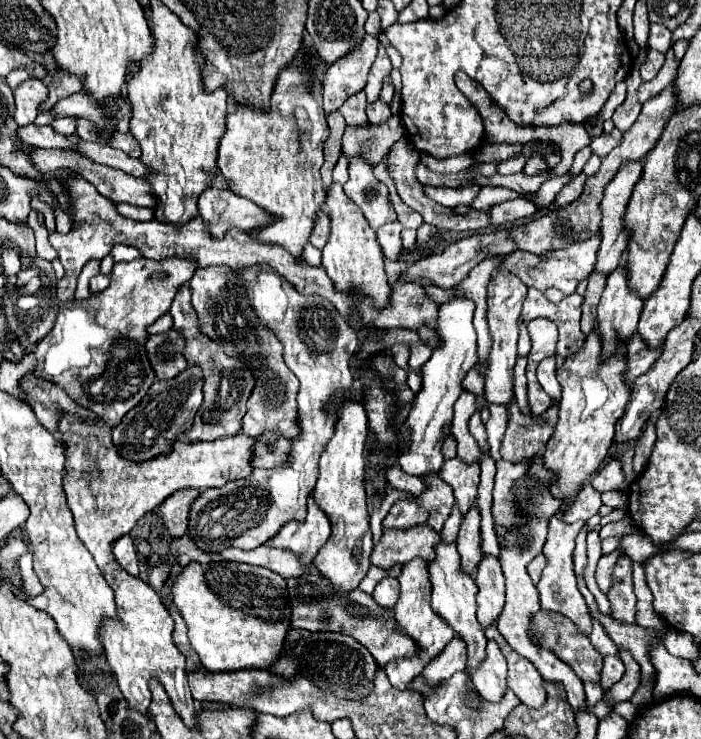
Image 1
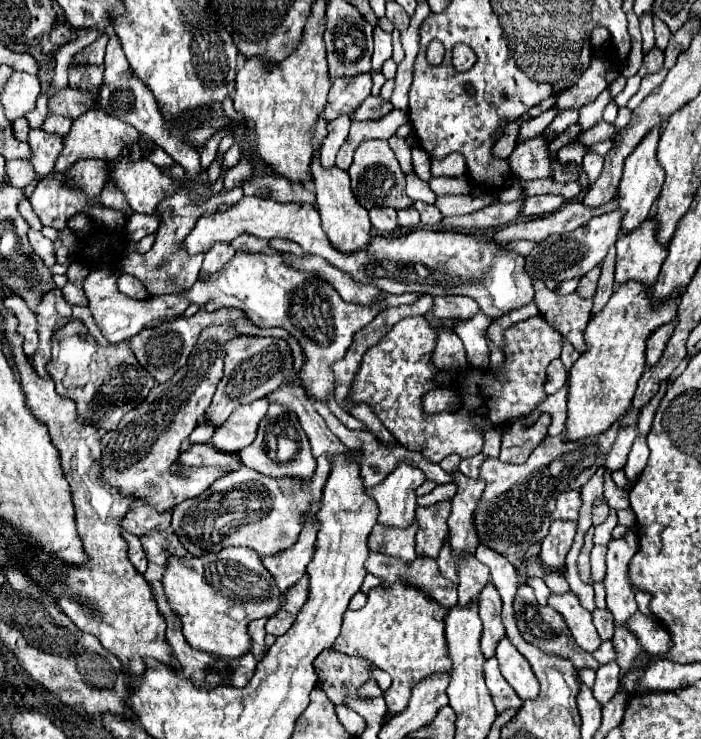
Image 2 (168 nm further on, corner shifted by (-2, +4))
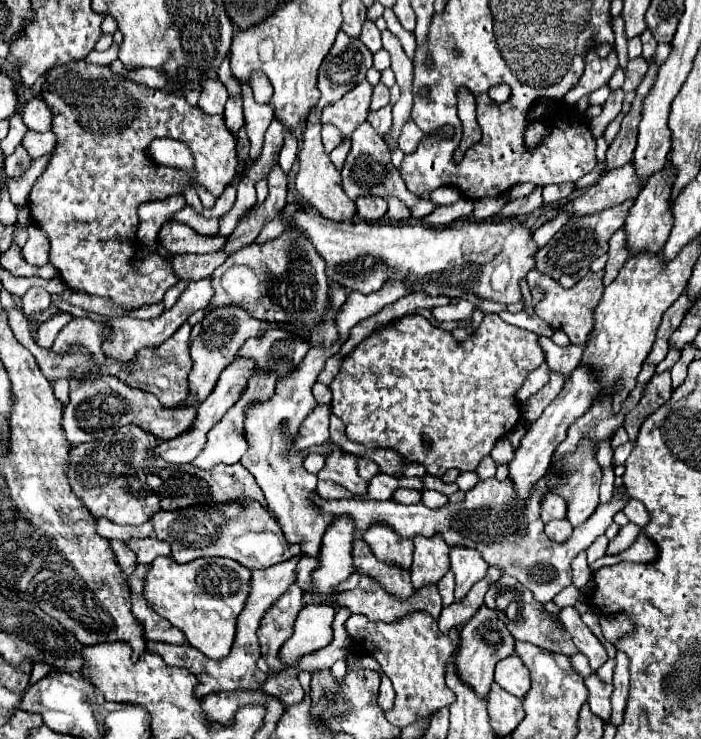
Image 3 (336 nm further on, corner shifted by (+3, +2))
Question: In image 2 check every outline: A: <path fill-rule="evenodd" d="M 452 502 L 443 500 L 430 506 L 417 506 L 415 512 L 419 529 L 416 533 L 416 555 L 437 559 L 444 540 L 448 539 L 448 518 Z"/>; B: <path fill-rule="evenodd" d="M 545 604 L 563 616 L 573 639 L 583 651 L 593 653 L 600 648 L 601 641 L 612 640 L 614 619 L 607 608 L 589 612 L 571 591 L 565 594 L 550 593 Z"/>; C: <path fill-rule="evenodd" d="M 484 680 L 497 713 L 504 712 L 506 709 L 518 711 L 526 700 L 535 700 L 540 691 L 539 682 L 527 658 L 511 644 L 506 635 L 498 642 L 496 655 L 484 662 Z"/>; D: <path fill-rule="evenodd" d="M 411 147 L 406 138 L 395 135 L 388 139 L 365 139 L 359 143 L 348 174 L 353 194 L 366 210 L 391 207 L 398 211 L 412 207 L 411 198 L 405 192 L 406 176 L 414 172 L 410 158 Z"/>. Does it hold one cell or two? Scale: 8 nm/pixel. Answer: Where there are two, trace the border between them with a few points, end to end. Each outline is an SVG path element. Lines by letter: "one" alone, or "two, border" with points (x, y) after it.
A: one
B: two, border (592, 612), (591, 619), (594, 628), (602, 640)
C: two, border (496, 655), (495, 659), (498, 663), (500, 674), (523, 702)
D: two, border (388, 139), (388, 146), (396, 157), (400, 170), (405, 176)

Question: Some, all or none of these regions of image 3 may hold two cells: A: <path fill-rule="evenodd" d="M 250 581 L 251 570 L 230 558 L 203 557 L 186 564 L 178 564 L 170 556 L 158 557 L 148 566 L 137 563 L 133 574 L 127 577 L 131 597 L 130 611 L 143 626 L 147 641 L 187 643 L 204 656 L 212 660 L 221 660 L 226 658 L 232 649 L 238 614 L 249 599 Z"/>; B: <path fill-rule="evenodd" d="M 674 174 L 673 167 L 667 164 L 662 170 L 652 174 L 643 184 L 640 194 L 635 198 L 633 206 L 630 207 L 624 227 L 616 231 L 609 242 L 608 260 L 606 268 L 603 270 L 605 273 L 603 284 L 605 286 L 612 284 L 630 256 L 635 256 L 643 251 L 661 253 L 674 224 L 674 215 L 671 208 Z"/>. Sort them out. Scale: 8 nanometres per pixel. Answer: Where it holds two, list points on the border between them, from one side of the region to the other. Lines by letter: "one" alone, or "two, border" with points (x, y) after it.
A: two, border (148, 566), (142, 587), (143, 598), (158, 614), (181, 631), (186, 642)
B: two, border (624, 228), (626, 248), (631, 255)

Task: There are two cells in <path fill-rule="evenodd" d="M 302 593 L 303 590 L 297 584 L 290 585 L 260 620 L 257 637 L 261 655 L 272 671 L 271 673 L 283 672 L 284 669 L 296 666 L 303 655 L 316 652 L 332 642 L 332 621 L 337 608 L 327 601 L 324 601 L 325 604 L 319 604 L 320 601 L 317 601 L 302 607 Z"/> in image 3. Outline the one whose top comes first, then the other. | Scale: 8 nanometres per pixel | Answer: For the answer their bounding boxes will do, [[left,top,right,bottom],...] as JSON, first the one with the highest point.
[[257,584,303,673],[279,602,337,668]]

